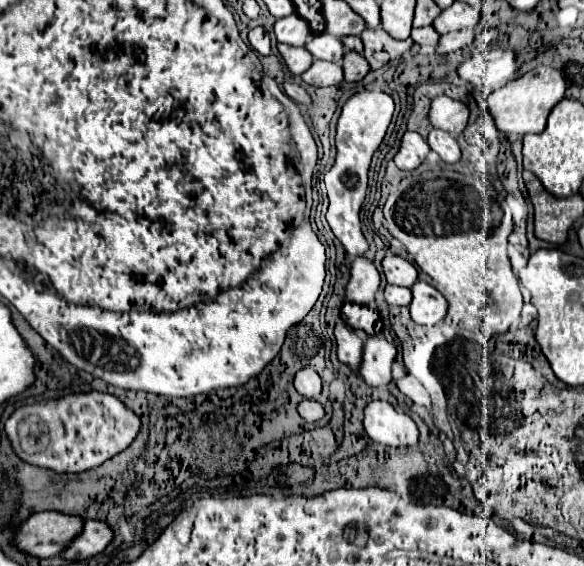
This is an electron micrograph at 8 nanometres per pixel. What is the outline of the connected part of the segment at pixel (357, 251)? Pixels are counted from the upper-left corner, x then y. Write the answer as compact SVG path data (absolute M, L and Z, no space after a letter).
M363 91L349 97L341 109L339 121L337 121L337 135L335 135L335 147L337 157L333 167L325 173L325 185L329 195L329 209L327 209L327 221L335 237L343 243L349 255L357 257L367 251L367 241L361 233L361 221L359 221L359 209L367 193L367 173L371 165L371 157L381 145L385 131L393 117L393 99L391 95L383 91Z

